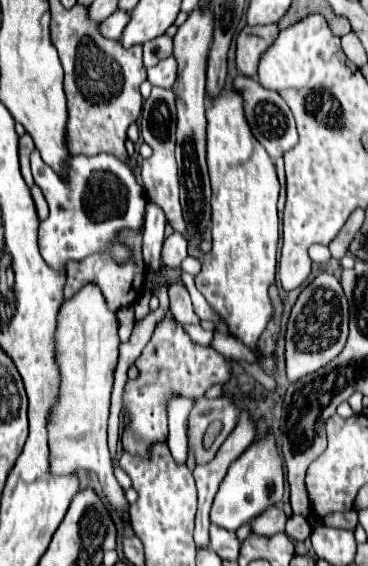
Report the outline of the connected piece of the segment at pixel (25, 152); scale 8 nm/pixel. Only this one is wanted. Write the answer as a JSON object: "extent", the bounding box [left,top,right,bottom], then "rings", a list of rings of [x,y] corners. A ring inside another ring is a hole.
{"extent":[19,134,35,186],"rings":[[[23,134],[19,138],[19,158],[21,158],[21,172],[23,172],[23,178],[25,182],[31,186],[33,184],[33,176],[31,176],[31,166],[29,166],[29,158],[31,158],[31,152],[35,150],[35,144],[31,140],[29,134]]]}

